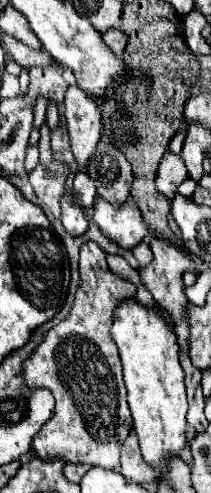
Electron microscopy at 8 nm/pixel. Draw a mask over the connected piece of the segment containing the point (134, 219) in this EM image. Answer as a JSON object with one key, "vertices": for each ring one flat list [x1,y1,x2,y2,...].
{"vertices":[[99,197,93,205,93,221,125,249,133,249,149,233,139,207,131,199,121,205,111,205]]}

